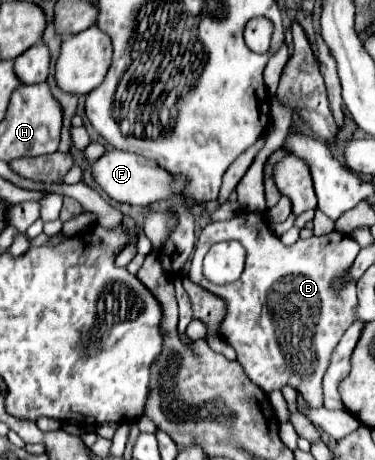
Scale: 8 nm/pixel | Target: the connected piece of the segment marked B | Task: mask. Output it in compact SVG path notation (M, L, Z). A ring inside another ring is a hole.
M241 212L227 222L209 222L201 230L188 275L201 288L225 298L227 316L221 324L221 338L235 348L237 362L249 380L267 394L289 384L301 392L309 406L321 408L323 370L335 342L353 324L351 310L357 298L353 282L347 282L341 290L335 290L333 284L347 274L353 260L355 240L347 234L331 232L283 246L263 220L263 214ZM223 240L241 242L247 250L247 260L237 282L215 286L203 275L203 259L213 244Z

